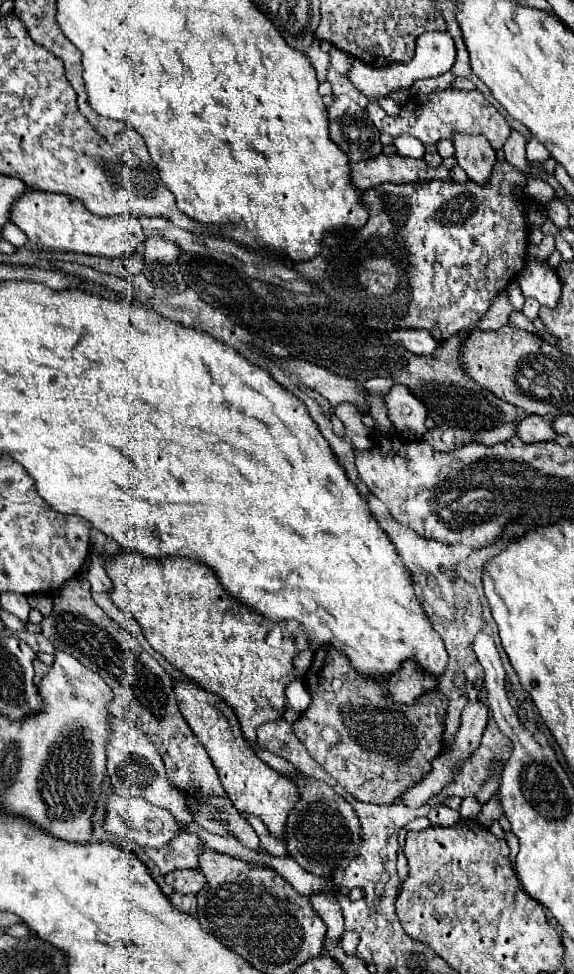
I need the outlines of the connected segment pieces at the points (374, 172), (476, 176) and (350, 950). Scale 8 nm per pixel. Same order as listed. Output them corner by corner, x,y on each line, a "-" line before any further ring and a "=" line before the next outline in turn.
400,154
376,156
370,160
350,164
350,182
358,190
368,190
384,182
408,184
408,182
426,182
426,180
450,180
450,168
442,164
440,168
428,168
424,160
404,158
=
454,136
456,160
460,168
468,174
468,178
476,184
488,184
492,176
492,168
496,162
496,152
482,136
=
346,932
342,936
340,946
346,950
346,954
356,954
356,946
358,946
358,934
356,932

